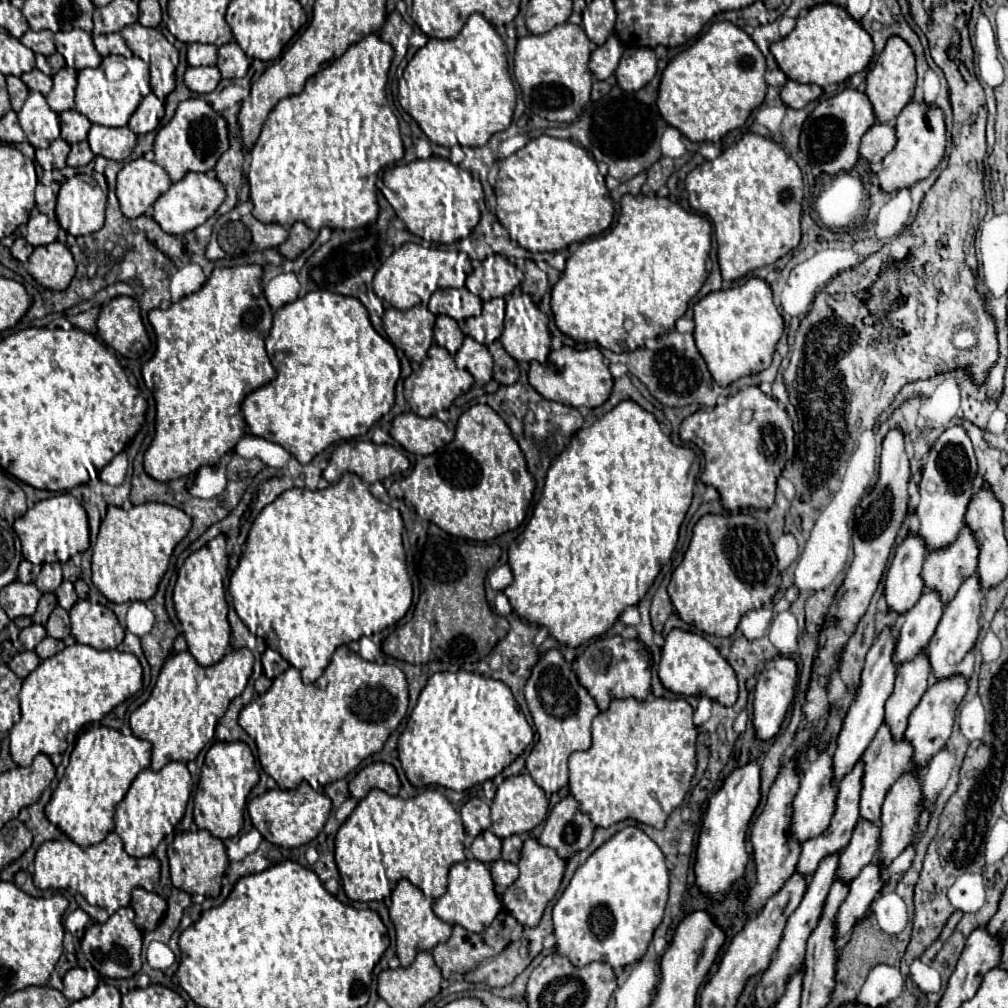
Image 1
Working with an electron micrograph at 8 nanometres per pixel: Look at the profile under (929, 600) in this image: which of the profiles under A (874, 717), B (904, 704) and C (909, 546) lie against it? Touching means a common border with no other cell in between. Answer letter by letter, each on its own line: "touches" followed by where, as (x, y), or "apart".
A: touches (894, 651)
B: touches (912, 658)
C: touches (917, 600)

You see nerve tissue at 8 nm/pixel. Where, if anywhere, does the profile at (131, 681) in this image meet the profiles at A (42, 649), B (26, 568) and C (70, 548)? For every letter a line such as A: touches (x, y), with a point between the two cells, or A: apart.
A: touches (53, 654)
B: apart
C: apart

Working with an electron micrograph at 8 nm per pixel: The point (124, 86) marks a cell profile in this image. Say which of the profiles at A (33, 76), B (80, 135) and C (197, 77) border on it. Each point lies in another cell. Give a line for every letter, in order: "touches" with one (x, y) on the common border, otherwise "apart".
A: apart
B: touches (84, 115)
C: apart

